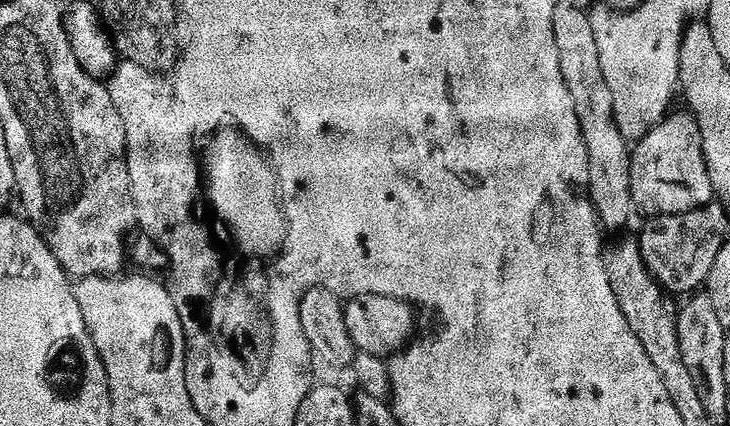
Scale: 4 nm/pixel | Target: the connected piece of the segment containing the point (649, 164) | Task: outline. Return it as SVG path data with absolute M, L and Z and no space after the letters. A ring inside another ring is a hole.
M672 114L661 120L631 153L632 192L640 192L640 200L635 207L639 209L643 206L644 196L648 196L648 209L643 213L645 217L660 216L660 208L664 208L664 216L673 216L713 203L714 193L710 174L706 170L700 131L695 120L684 116ZM656 180L660 180L660 196L656 196ZM652 196L656 196L656 200L652 200Z

